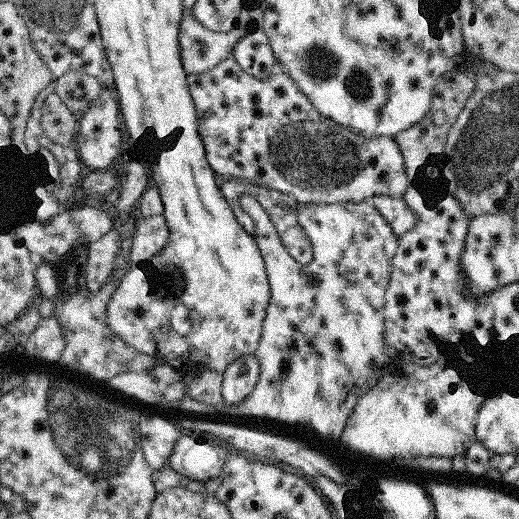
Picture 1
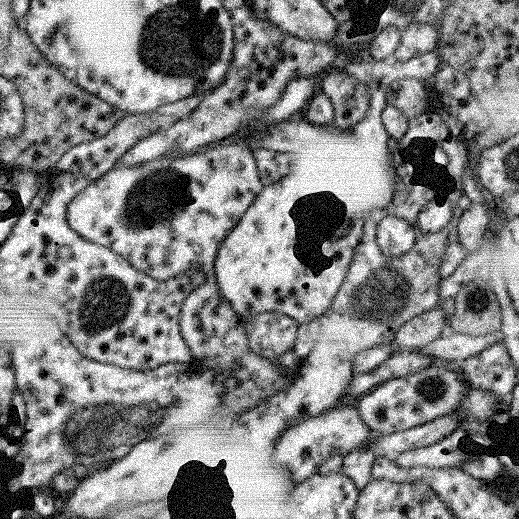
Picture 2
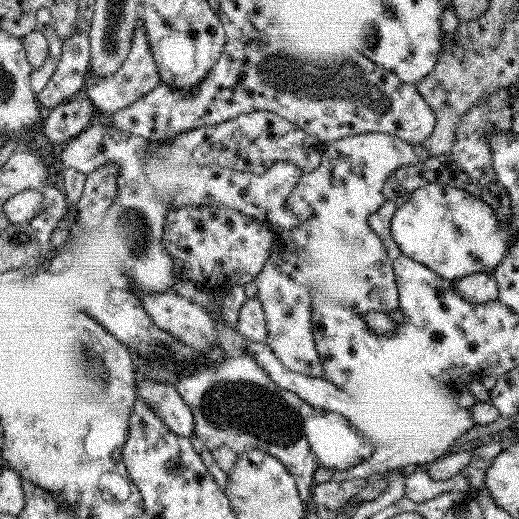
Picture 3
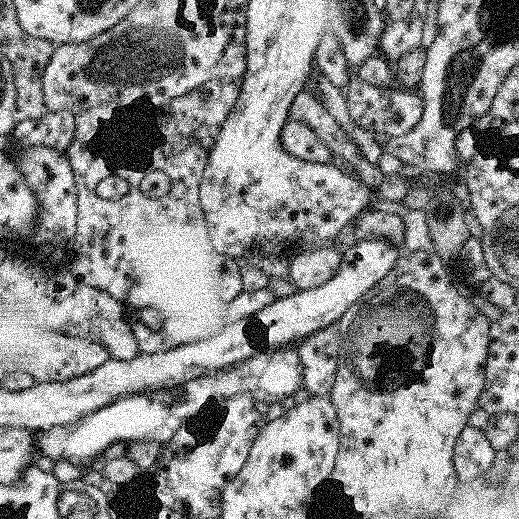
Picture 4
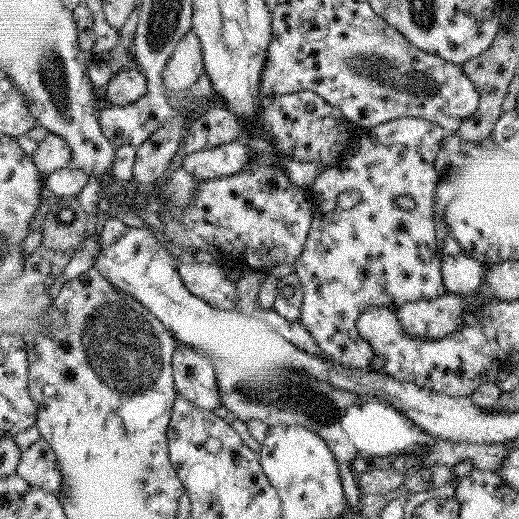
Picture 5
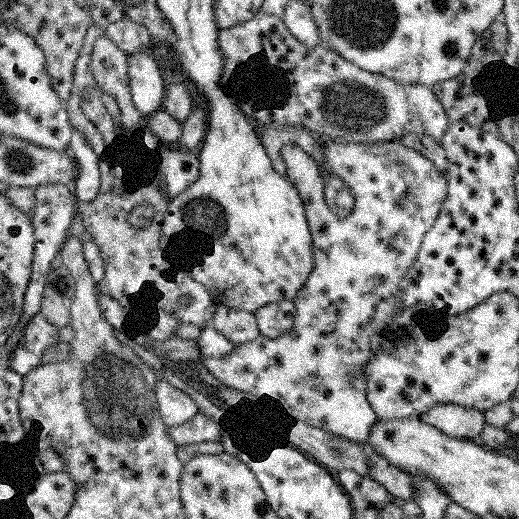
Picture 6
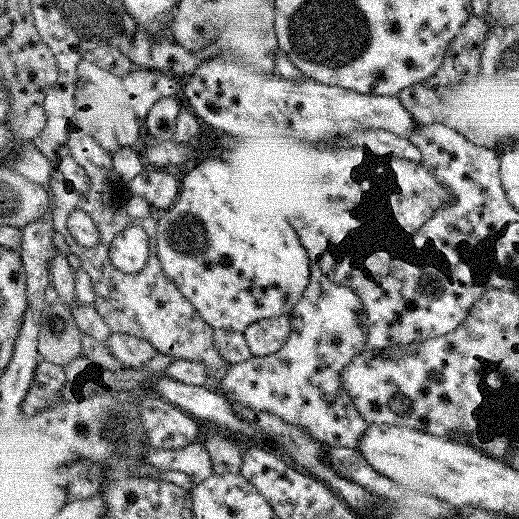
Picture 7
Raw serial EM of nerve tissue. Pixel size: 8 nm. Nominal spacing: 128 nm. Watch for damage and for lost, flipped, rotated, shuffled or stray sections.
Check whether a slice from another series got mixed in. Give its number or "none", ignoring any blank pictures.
none

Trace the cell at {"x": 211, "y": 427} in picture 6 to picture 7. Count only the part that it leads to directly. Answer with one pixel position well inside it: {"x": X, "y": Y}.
{"x": 193, "y": 462}

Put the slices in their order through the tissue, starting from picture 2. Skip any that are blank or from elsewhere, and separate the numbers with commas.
2, 7, 6, 1, 4, 5, 3

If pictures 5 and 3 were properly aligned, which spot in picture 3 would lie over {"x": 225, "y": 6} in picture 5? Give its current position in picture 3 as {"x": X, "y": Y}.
{"x": 177, "y": 27}

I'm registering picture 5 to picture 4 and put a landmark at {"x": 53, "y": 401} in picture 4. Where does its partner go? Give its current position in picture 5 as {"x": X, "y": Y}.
{"x": 461, "y": 415}

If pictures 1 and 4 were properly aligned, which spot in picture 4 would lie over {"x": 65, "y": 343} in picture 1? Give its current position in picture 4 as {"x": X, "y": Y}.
{"x": 392, "y": 214}

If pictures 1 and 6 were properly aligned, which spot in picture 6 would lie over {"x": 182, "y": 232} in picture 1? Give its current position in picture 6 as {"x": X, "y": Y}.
{"x": 219, "y": 181}

